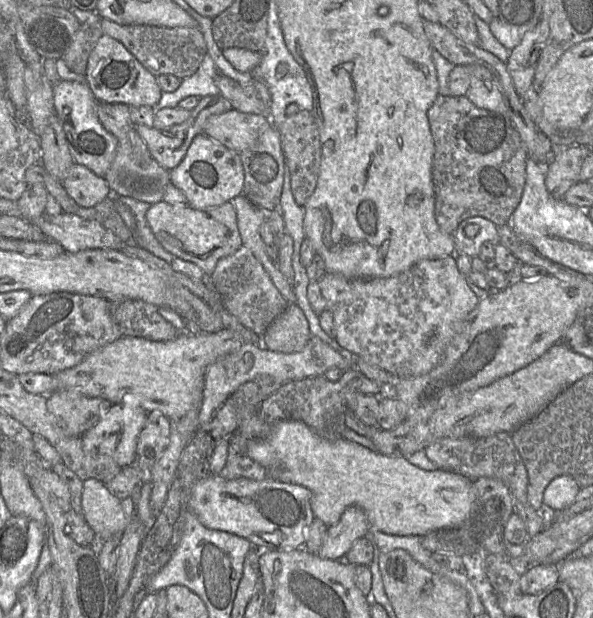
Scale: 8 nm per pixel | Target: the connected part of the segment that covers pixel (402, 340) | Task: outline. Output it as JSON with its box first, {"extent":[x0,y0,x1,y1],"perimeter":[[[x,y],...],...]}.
{"extent":[319,256,479,379],"perimeter":[[[455,256],[421,260],[387,278],[348,279],[326,273],[319,281],[327,310],[333,316],[335,340],[341,348],[387,371],[393,379],[415,378],[430,372],[442,360],[446,347],[460,331],[460,323],[473,311],[479,298],[456,264]]]}

